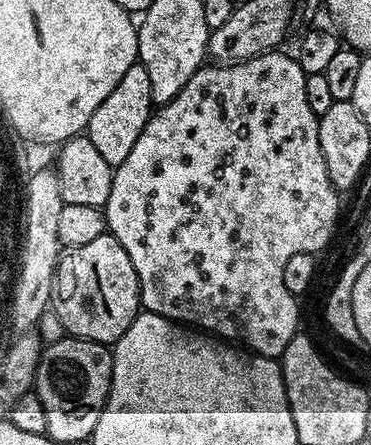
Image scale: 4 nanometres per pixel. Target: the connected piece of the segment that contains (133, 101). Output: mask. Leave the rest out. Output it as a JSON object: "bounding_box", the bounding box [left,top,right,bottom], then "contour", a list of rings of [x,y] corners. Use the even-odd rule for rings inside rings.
{"bounding_box":[88,64,153,168],"contour":[[[136,64],[128,68],[128,72],[124,72],[120,84],[116,84],[116,88],[108,92],[104,104],[100,104],[96,112],[92,112],[88,136],[92,144],[96,144],[96,152],[100,152],[100,156],[104,156],[110,166],[117,168],[124,164],[124,160],[128,160],[128,152],[132,152],[136,140],[140,140],[140,132],[144,132],[148,124],[153,106],[152,84],[148,80],[148,72],[141,64]]]}

